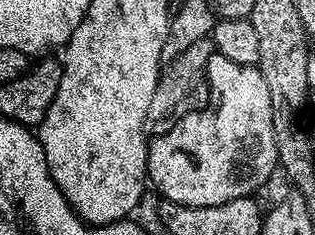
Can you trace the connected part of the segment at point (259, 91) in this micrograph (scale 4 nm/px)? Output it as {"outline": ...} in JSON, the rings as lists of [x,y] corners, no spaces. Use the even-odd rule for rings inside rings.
{"outline":[[[212,55],[206,68],[206,79],[208,75],[208,87],[212,90],[212,111],[192,111],[189,115],[184,115],[180,120],[177,118],[171,124],[165,135],[154,138],[148,144],[148,179],[161,192],[163,198],[181,203],[182,205],[190,205],[191,207],[201,207],[202,205],[222,205],[226,201],[234,201],[235,199],[243,199],[251,196],[252,191],[256,191],[268,178],[272,175],[272,170],[277,170],[278,160],[276,158],[276,142],[274,141],[274,129],[272,128],[272,102],[270,101],[270,89],[266,89],[266,81],[262,77],[259,66],[242,65],[238,61],[230,61],[230,57],[222,57],[221,55]]]}

